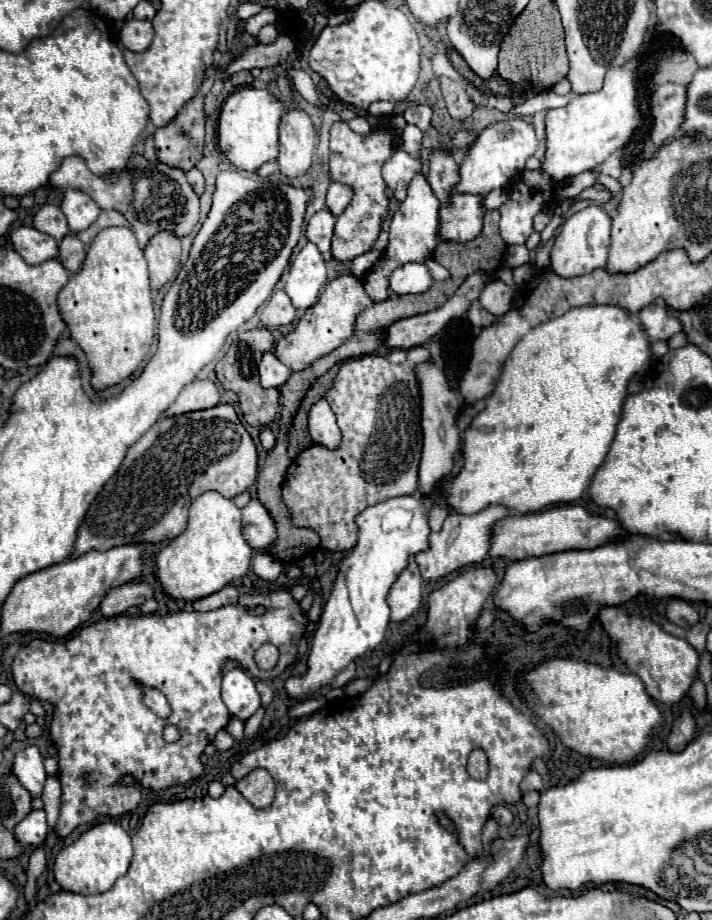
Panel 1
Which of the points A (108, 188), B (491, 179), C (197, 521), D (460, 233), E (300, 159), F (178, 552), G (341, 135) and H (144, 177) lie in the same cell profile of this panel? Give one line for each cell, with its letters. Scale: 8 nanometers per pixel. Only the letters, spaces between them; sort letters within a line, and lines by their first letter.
A H
B
C F
D
E
G

